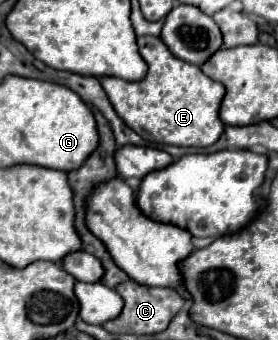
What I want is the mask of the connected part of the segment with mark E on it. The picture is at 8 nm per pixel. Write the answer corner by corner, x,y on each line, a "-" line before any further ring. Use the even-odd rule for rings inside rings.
141,36
137,38
139,54
147,62
149,70
145,80
127,82
119,78
101,78
101,84
115,108
115,112
133,128
143,140
151,144
193,146
209,148
225,132
225,124
219,118
221,102
225,96
223,84
207,78
199,66
171,56
169,48
161,44
161,38

